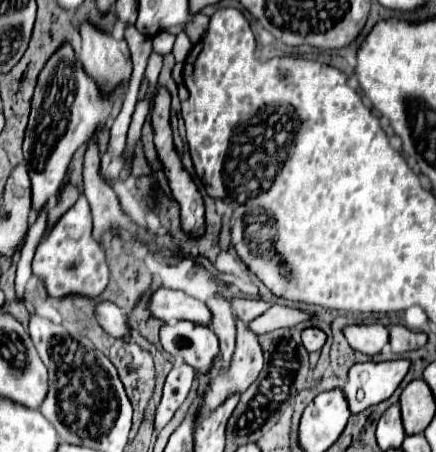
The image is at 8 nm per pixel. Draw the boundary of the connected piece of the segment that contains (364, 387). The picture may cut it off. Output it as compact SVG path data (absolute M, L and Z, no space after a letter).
M410 360L354 364L348 372L348 382L344 386L350 410L358 414L368 406L388 400L408 374L410 364Z

